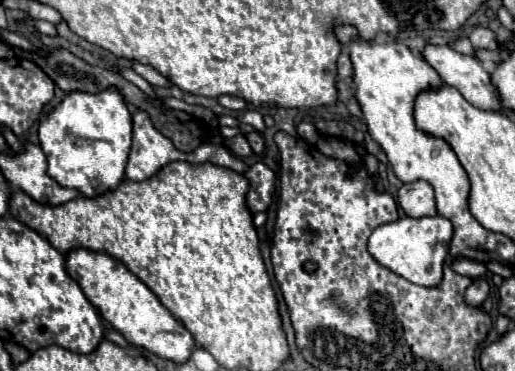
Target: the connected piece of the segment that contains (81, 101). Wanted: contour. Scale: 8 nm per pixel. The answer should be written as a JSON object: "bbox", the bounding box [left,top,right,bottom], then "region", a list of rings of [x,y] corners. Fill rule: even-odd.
{"bbox":[39,88,131,198],"region":[[[115,88],[99,94],[71,92],[39,126],[41,148],[47,156],[47,174],[59,186],[75,188],[85,198],[113,192],[125,180],[131,132],[131,114]]]}

